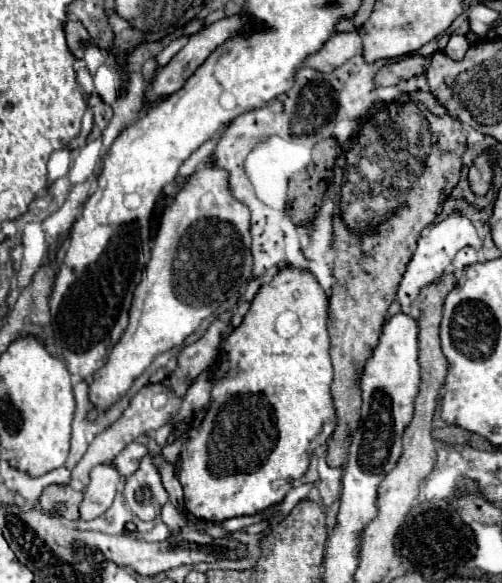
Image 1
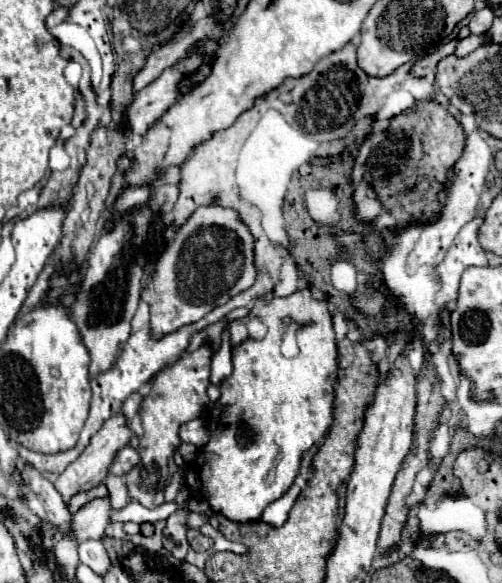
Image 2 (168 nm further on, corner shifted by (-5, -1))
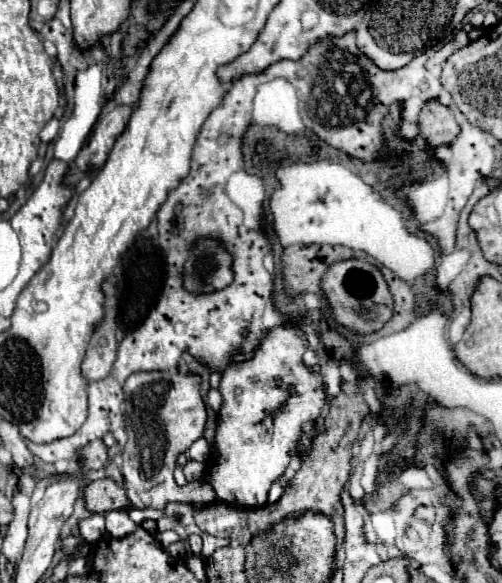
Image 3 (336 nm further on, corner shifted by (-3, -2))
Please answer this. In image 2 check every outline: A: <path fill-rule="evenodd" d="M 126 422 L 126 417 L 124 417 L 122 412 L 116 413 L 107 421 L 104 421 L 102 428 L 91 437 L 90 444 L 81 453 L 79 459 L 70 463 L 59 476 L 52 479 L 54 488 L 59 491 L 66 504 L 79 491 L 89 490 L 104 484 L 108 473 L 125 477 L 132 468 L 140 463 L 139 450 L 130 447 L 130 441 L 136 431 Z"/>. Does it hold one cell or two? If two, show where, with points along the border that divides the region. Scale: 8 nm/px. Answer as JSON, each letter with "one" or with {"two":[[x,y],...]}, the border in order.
{"A":{"two":[[129,446],[124,446],[115,455],[109,466],[109,472]]}}

